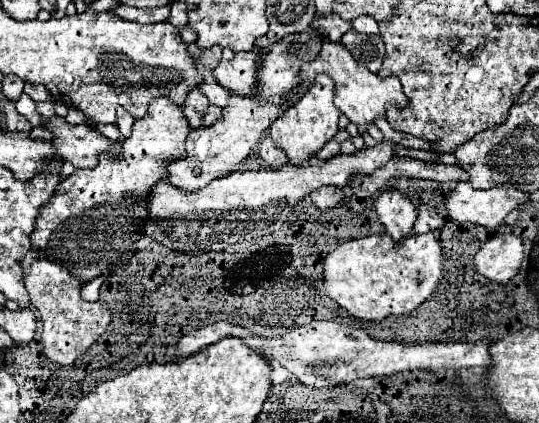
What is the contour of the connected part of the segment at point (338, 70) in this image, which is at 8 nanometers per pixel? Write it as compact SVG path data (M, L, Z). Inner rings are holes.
M325 39L323 41L323 47L321 47L321 53L315 61L311 63L305 63L301 67L299 72L299 88L306 90L313 84L315 75L319 73L325 73L329 75L333 81L335 81L335 87L337 87L337 99L335 99L335 105L341 109L343 115L349 117L349 121L357 127L371 127L375 125L375 119L377 117L385 117L387 113L387 105L395 105L399 109L407 107L409 105L409 99L407 95L403 93L403 87L401 87L401 81L395 79L395 77L379 77L375 73L371 73L367 67L355 63L355 59L347 53L345 47L341 47L341 43L335 43L335 41L329 41Z

